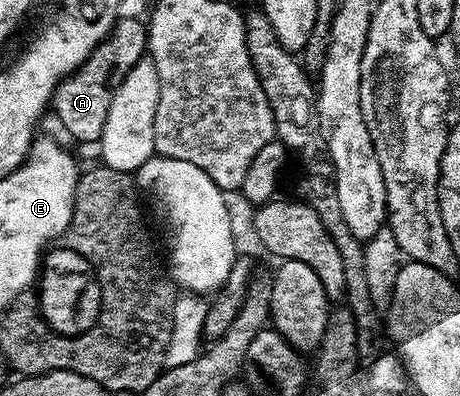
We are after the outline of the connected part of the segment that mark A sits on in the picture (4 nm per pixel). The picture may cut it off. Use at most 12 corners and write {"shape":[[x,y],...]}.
{"shape":[[119,17],[54,89],[71,139],[97,143],[116,88],[148,54],[148,26]]}

